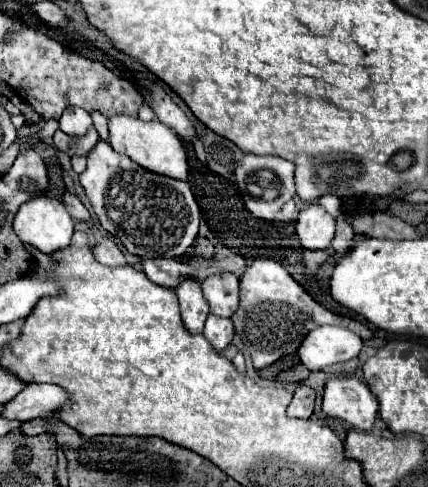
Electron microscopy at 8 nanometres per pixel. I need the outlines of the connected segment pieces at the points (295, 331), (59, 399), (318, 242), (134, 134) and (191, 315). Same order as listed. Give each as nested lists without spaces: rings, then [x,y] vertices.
[[[256,259],[240,279],[240,307],[232,315],[234,329],[240,335],[242,343],[252,355],[252,363],[256,369],[268,367],[276,363],[280,357],[298,351],[308,331],[320,325],[338,325],[354,331],[364,341],[370,341],[374,333],[360,321],[352,321],[350,317],[336,315],[316,303],[300,283],[274,259]]]
[[[32,383],[24,391],[20,391],[16,399],[4,405],[2,415],[6,419],[18,419],[18,421],[52,417],[68,401],[70,401],[70,393],[66,389],[50,383]]]
[[[310,205],[300,211],[300,217],[296,221],[296,235],[304,249],[330,249],[334,231],[336,221],[324,207]]]
[[[124,113],[108,117],[108,129],[110,129],[110,145],[114,151],[128,155],[134,163],[148,171],[156,171],[160,175],[186,179],[188,177],[188,161],[182,147],[182,141],[178,139],[176,131],[172,131],[168,125],[160,123],[158,119],[142,121],[138,117],[130,117]]]
[[[184,277],[176,285],[176,295],[180,301],[182,321],[190,333],[202,333],[204,321],[210,313],[210,307],[202,295],[202,285],[194,277]]]

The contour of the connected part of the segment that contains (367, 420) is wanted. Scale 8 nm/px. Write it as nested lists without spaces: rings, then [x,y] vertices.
[[[332,377],[324,389],[322,411],[344,419],[356,429],[370,431],[378,413],[378,401],[368,385],[356,377]]]

